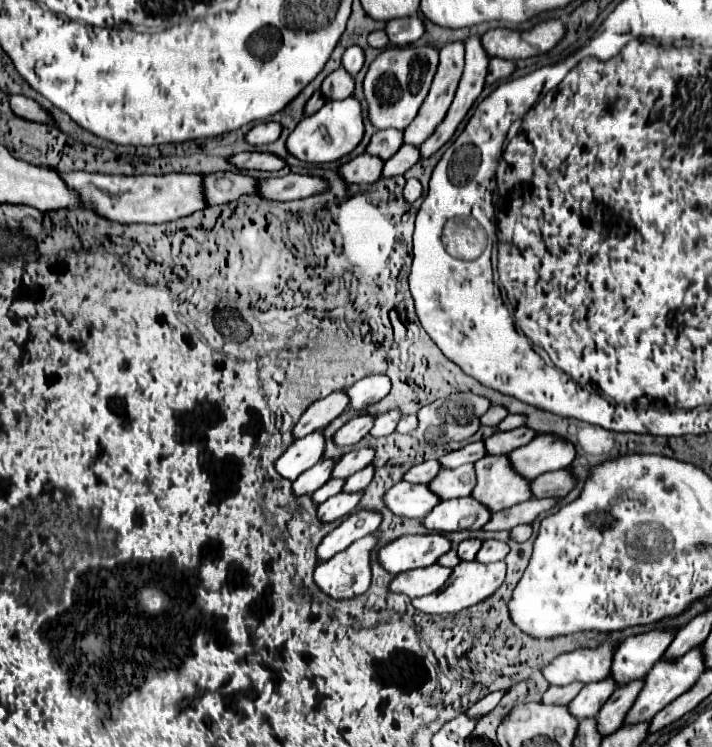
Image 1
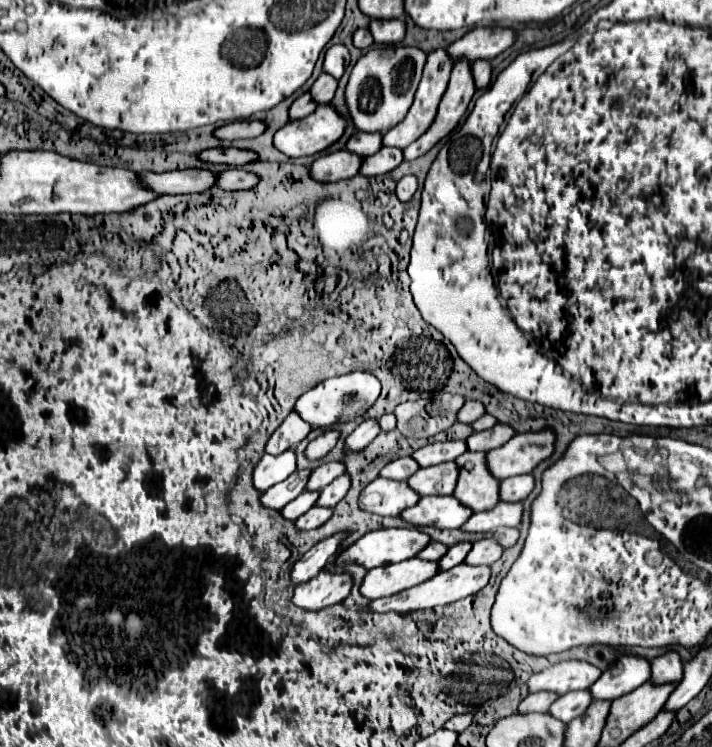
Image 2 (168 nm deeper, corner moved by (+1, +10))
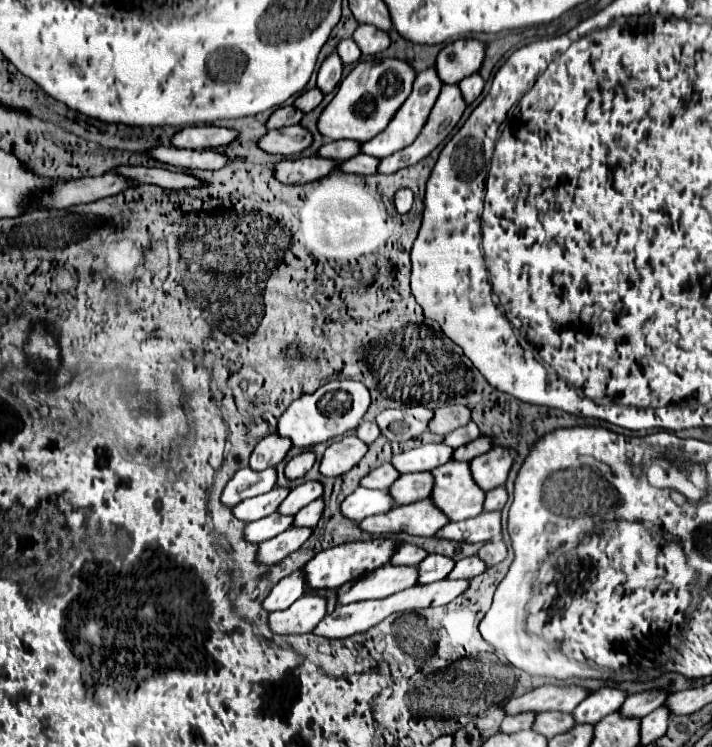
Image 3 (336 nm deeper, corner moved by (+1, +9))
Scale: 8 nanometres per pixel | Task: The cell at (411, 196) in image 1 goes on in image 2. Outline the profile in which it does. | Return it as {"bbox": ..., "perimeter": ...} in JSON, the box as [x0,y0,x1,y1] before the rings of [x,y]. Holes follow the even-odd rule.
{"bbox":[396,176,416,202],"perimeter":[[[404,176],[396,186],[396,196],[400,202],[410,202],[414,192],[416,192],[416,178],[414,176]]]}

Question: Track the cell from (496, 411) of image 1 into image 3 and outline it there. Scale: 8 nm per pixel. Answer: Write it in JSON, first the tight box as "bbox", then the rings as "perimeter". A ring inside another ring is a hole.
{"bbox":[432,405,472,435],"perimeter":[[[444,405],[436,409],[436,417],[432,419],[432,433],[448,435],[454,429],[466,425],[472,419],[472,411],[466,405]]]}

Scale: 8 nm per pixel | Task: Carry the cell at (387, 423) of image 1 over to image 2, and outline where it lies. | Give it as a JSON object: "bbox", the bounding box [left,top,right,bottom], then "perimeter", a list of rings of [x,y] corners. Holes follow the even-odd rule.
{"bbox":[344,420,380,452],"perimeter":[[[364,420],[350,436],[346,436],[344,448],[348,452],[360,452],[378,436],[378,432],[380,432],[378,420]]]}

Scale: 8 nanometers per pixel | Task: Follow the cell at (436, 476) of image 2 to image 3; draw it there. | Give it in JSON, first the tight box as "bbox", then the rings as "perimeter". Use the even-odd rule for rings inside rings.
{"bbox":[390,471,434,505],"perimeter":[[[430,471],[424,473],[406,473],[390,487],[390,493],[398,505],[428,499],[434,489],[434,477]]]}

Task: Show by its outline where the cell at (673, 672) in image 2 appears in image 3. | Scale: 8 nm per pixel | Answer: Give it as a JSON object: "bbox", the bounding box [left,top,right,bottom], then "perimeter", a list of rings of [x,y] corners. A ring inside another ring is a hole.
{"bbox":[622,689,668,717],"perimeter":[[[646,689],[640,693],[634,693],[632,697],[628,697],[622,705],[622,713],[624,715],[634,715],[634,717],[644,717],[648,715],[652,709],[660,707],[666,699],[668,699],[668,691],[666,689]]]}

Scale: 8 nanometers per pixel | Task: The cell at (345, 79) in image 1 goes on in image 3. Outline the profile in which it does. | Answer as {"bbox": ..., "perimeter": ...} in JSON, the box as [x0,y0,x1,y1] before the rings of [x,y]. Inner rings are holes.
{"bbox":[296,87,324,113],"perimeter":[[[314,87],[314,89],[310,89],[310,91],[306,91],[306,93],[302,93],[298,99],[296,99],[296,107],[298,109],[302,109],[304,113],[310,113],[312,109],[316,109],[320,103],[322,103],[322,99],[324,99],[324,93],[318,89],[318,87]]]}

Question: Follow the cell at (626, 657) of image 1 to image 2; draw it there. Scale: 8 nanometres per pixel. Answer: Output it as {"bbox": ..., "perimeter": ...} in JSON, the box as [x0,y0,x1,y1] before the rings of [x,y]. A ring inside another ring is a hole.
{"bbox":[592,656,650,700],"perimeter":[[[624,656],[614,662],[602,676],[592,684],[592,700],[616,700],[650,678],[650,664],[644,658]]]}

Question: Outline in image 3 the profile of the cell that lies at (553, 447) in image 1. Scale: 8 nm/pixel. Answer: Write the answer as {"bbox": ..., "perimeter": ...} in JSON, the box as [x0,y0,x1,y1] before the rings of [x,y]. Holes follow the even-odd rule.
{"bbox":[472,447,518,491],"perimeter":[[[492,447],[488,453],[478,455],[472,463],[472,477],[474,481],[480,485],[480,489],[490,491],[494,487],[500,487],[506,483],[508,473],[514,465],[514,459],[518,457],[518,453],[514,449],[508,447]]]}

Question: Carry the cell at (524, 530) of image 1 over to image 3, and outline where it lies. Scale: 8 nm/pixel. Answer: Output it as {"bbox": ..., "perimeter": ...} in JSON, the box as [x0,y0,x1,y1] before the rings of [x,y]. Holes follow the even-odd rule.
{"bbox":[478,541,506,565],"perimeter":[[[488,541],[482,545],[478,555],[480,555],[480,559],[488,561],[488,565],[496,565],[506,559],[506,545],[504,545],[504,541]]]}

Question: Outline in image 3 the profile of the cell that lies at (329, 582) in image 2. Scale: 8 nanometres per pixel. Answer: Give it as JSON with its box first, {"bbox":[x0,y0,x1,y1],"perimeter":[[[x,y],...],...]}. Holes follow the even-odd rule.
{"bbox":[270,593,326,633],"perimeter":[[[314,593],[302,595],[294,605],[284,611],[270,613],[270,629],[274,633],[306,633],[312,631],[320,619],[326,615],[326,599]]]}

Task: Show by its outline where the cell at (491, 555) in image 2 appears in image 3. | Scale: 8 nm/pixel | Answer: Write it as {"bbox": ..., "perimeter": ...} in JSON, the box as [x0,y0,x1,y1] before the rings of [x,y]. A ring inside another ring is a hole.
{"bbox":[448,555,488,579],"perimeter":[[[472,555],[472,557],[466,557],[466,559],[458,561],[456,567],[452,569],[452,573],[448,577],[450,579],[472,579],[472,577],[484,573],[486,567],[488,565],[478,555]]]}

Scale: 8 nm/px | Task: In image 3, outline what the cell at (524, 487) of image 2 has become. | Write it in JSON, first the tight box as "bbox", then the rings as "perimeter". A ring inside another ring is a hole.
{"bbox":[484,487,508,511],"perimeter":[[[496,487],[488,491],[484,501],[484,511],[500,511],[506,505],[506,499],[508,499],[508,493],[504,487]]]}

